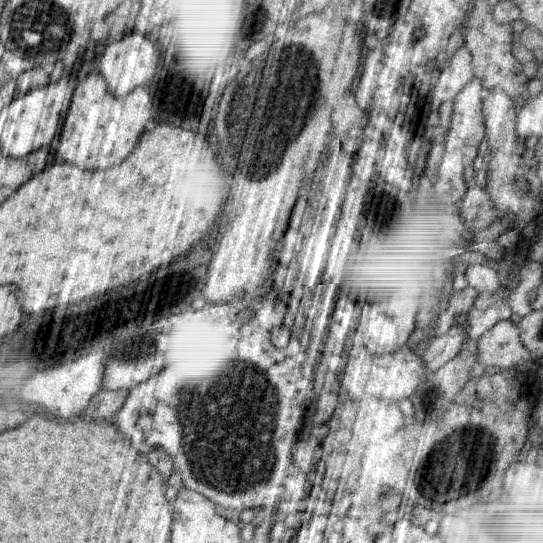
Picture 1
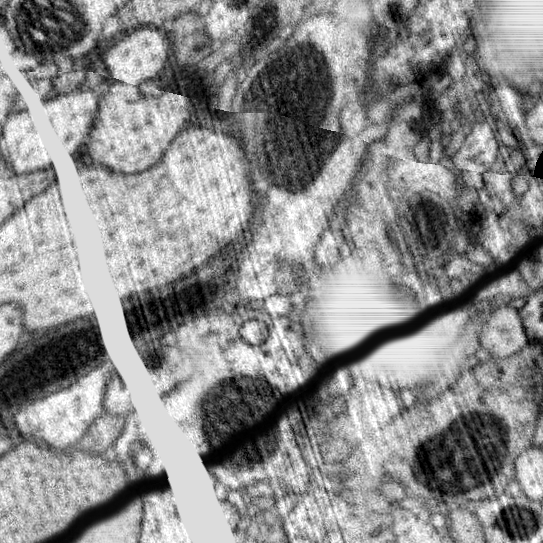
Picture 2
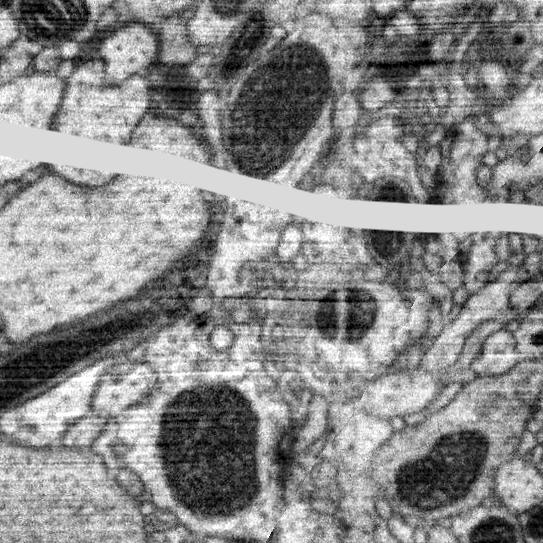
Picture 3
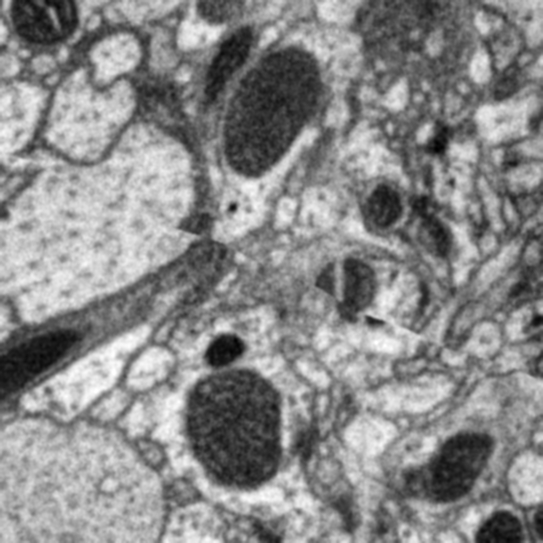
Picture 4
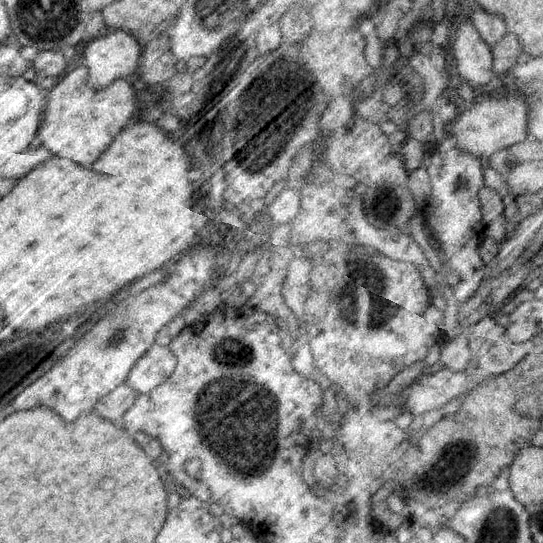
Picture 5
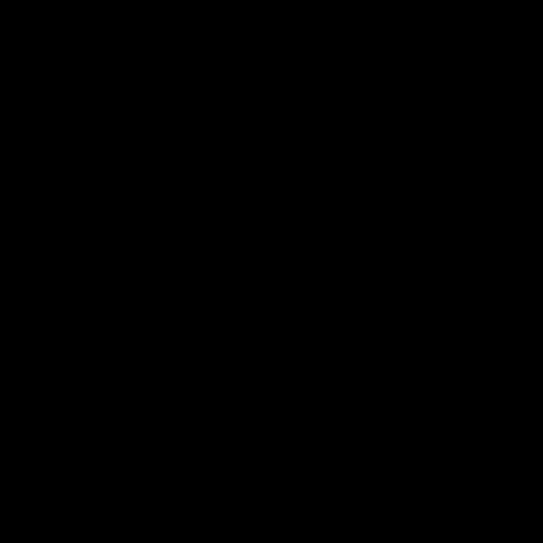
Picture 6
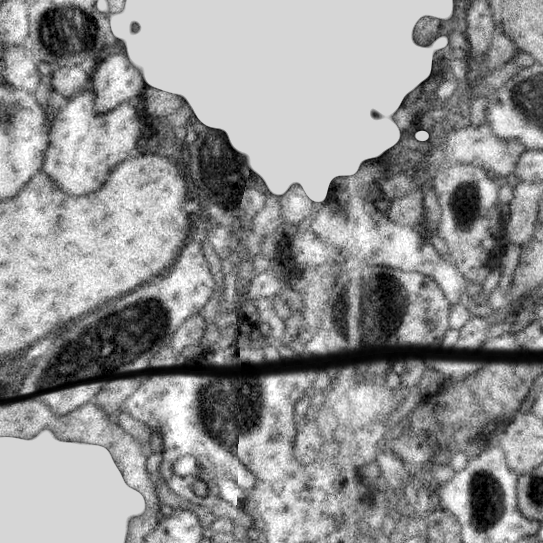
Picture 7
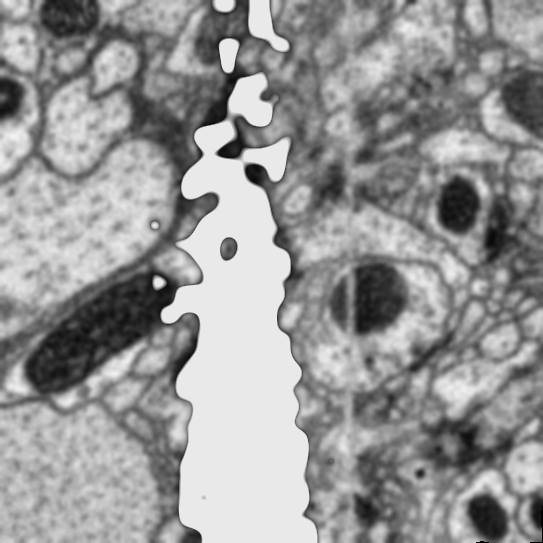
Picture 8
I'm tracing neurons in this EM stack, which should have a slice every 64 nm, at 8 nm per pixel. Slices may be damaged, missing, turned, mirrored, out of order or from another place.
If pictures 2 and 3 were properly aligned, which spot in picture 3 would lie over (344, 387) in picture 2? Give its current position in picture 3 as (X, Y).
(324, 432)

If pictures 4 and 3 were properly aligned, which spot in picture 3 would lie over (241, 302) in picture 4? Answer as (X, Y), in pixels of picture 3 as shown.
(220, 316)

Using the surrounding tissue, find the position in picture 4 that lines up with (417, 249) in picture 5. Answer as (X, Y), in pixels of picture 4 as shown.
(417, 248)

